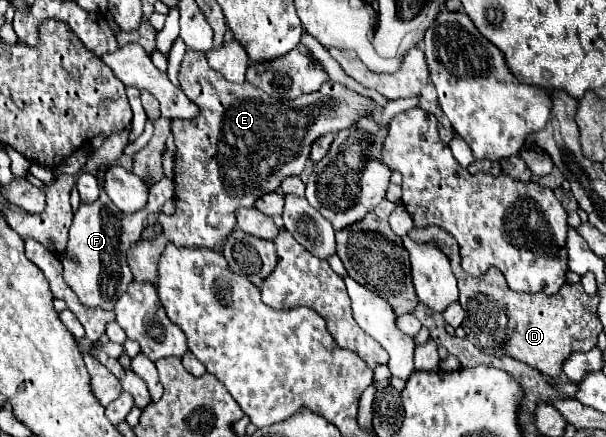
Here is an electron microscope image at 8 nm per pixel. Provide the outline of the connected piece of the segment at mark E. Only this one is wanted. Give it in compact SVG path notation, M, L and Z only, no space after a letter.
M187 50L185 58L183 58L183 62L181 62L179 84L181 84L181 90L189 96L189 100L193 100L193 102L199 106L201 114L199 114L199 118L195 118L195 122L191 122L191 120L173 120L173 122L171 122L171 134L173 134L175 144L177 144L177 154L175 154L175 206L177 206L177 212L175 212L173 216L163 215L158 217L158 221L163 227L163 234L161 234L159 238L151 240L151 242L139 240L139 242L129 250L127 260L129 260L129 266L131 266L133 278L135 278L137 282L153 282L153 284L155 284L155 280L157 280L157 260L159 260L159 256L161 256L161 252L163 252L163 248L165 248L167 242L175 242L175 246L191 246L191 248L213 248L213 250L219 250L223 238L227 238L227 236L233 232L233 228L237 226L237 222L235 222L235 210L237 210L239 206L253 206L255 200L257 200L261 194L275 192L275 190L279 188L279 184L283 182L283 178L293 176L293 174L299 176L299 174L303 172L303 168L305 168L307 158L309 158L309 148L311 148L311 144L313 144L321 134L345 130L345 128L349 128L351 124L357 124L357 120L361 120L363 116L377 112L377 104L375 104L371 98L361 96L361 94L357 94L355 90L351 90L351 88L347 88L347 86L343 86L343 84L339 84L339 82L333 82L333 80L327 80L325 86L321 86L321 90L311 92L311 94L307 94L307 96L299 96L299 98L295 98L295 100L291 100L291 102L281 102L281 100L269 98L269 94L265 94L261 88L257 88L257 86L253 86L253 84L249 84L249 82L233 84L233 82L225 80L221 74L217 74L213 68L207 66L205 54L193 52L193 50Z

